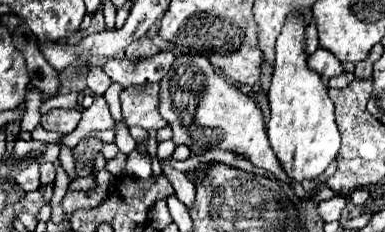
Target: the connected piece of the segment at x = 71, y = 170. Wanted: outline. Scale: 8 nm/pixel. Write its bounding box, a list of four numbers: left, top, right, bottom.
[59,145,77,180]

